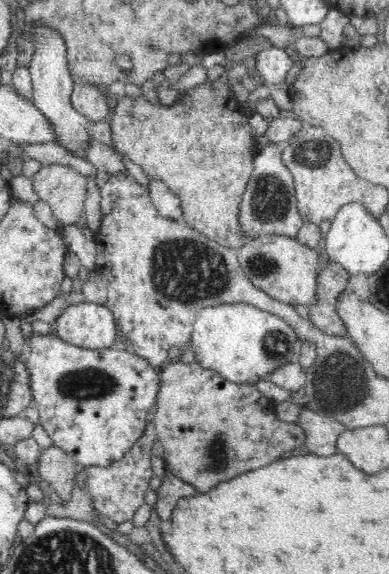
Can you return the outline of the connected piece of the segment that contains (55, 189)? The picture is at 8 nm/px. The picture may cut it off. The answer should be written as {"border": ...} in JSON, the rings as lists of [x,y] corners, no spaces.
{"border":[[[43,164],[31,178],[40,202],[46,203],[56,220],[64,225],[81,224],[86,205],[88,177],[72,167]]]}

